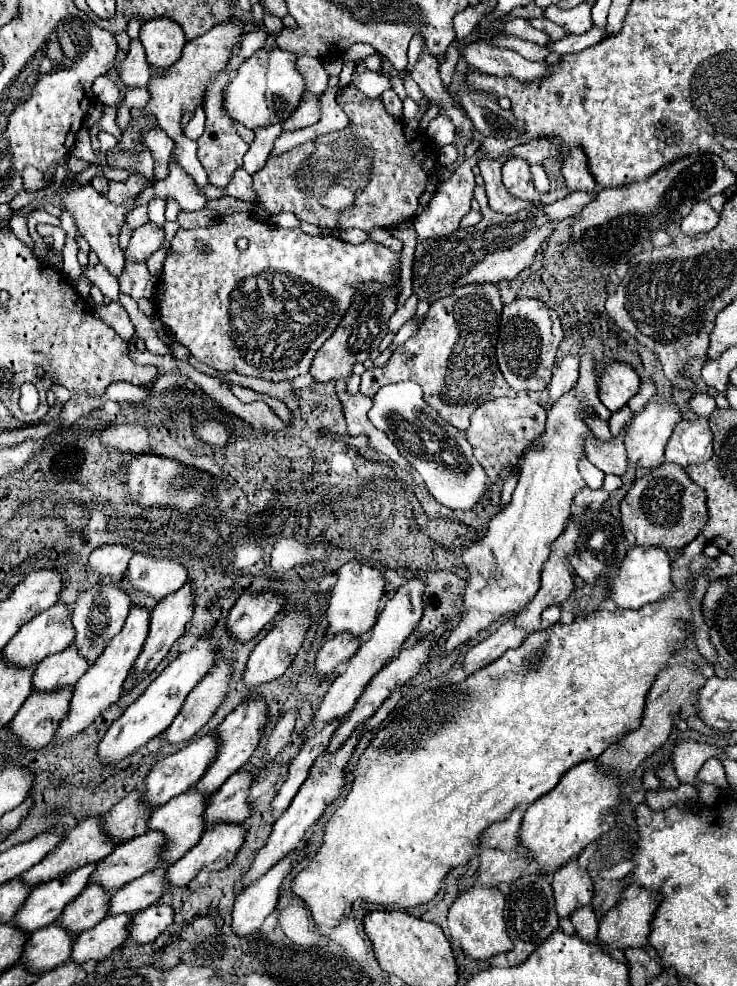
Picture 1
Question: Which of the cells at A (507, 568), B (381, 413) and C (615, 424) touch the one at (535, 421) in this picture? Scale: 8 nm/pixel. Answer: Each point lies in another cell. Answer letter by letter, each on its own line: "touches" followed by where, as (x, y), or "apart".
A: touches (545, 423)
B: touches (475, 457)
C: apart

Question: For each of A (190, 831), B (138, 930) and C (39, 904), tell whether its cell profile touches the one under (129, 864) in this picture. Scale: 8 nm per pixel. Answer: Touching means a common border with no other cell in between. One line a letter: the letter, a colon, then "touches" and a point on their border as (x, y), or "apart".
A: touches (162, 842)
B: apart
C: touches (92, 872)

